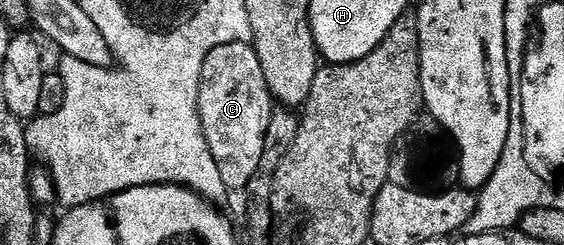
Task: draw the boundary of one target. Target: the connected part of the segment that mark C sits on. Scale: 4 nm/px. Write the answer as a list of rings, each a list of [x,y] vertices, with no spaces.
[[[251,44],[218,46],[206,54],[200,71],[198,114],[222,182],[229,190],[247,189],[258,162],[262,162],[262,146],[266,146],[266,126],[274,111],[274,101],[262,74],[262,62]]]

